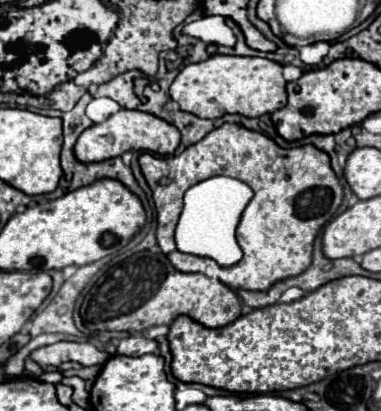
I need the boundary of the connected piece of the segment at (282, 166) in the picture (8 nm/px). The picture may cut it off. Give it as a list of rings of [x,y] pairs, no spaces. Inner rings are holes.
[[[224,123],[222,127],[210,131],[198,143],[186,147],[180,155],[154,157],[152,153],[142,153],[140,155],[140,167],[142,167],[142,173],[144,173],[150,189],[152,189],[154,203],[158,209],[156,239],[158,239],[162,253],[170,259],[170,263],[178,271],[184,271],[184,273],[198,273],[200,271],[206,277],[220,279],[224,285],[228,285],[232,289],[266,291],[266,287],[270,287],[272,283],[276,283],[280,279],[300,275],[312,263],[312,245],[314,245],[318,231],[324,227],[326,221],[330,221],[336,215],[336,211],[342,203],[342,185],[330,167],[330,157],[324,151],[316,149],[314,145],[284,149],[284,147],[278,147],[270,137],[266,137],[258,131],[250,131],[238,123]],[[214,175],[228,175],[228,177],[240,179],[246,185],[250,185],[254,191],[254,199],[246,207],[246,215],[242,215],[242,221],[240,221],[238,233],[236,233],[238,245],[242,247],[244,257],[232,267],[220,267],[214,259],[204,259],[198,255],[180,253],[174,247],[174,229],[176,229],[176,223],[180,217],[184,191],[188,187],[200,183],[200,181],[208,179],[208,177],[214,177]]]

